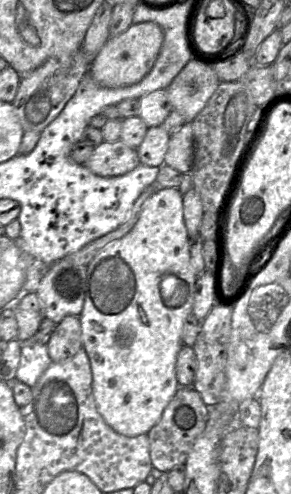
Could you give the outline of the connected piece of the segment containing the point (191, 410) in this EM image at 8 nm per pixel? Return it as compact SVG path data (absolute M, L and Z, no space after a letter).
M179 387L158 423L147 433L152 466L168 473L176 466L185 464L194 443L206 428L208 416L209 407L199 393L193 387Z

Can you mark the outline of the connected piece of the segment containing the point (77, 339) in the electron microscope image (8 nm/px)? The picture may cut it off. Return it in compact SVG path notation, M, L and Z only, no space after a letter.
M66 316L60 321L46 344L52 362L62 363L74 357L82 348L81 334L78 316Z

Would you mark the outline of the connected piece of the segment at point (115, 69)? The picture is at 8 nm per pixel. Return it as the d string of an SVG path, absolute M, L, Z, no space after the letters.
M154 22L132 24L126 31L108 39L96 57L90 62L89 73L104 87L123 87L140 82L152 69L160 53L164 34Z

